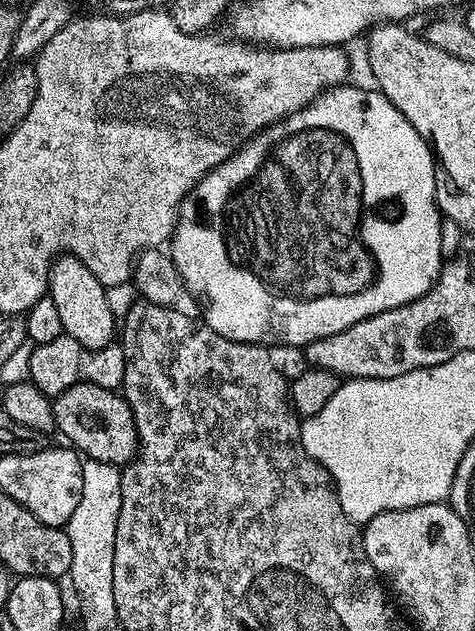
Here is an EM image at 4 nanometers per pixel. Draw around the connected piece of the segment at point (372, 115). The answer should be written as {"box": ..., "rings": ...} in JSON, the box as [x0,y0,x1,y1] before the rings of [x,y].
{"box":[171,86,443,349],"rings":[[[349,86],[331,87],[322,91],[304,110],[294,111],[284,124],[285,143],[289,147],[301,147],[313,135],[313,144],[306,151],[281,151],[277,155],[278,164],[268,163],[265,159],[230,158],[224,166],[214,167],[201,176],[193,190],[181,200],[171,240],[174,265],[178,267],[188,294],[201,298],[205,323],[228,339],[262,345],[286,343],[289,347],[301,349],[306,343],[319,337],[331,337],[331,333],[339,333],[375,313],[383,313],[387,309],[395,309],[399,305],[415,301],[427,294],[438,282],[443,216],[439,210],[439,190],[437,191],[439,171],[435,166],[435,156],[430,144],[380,91],[364,91],[361,87]]]}

